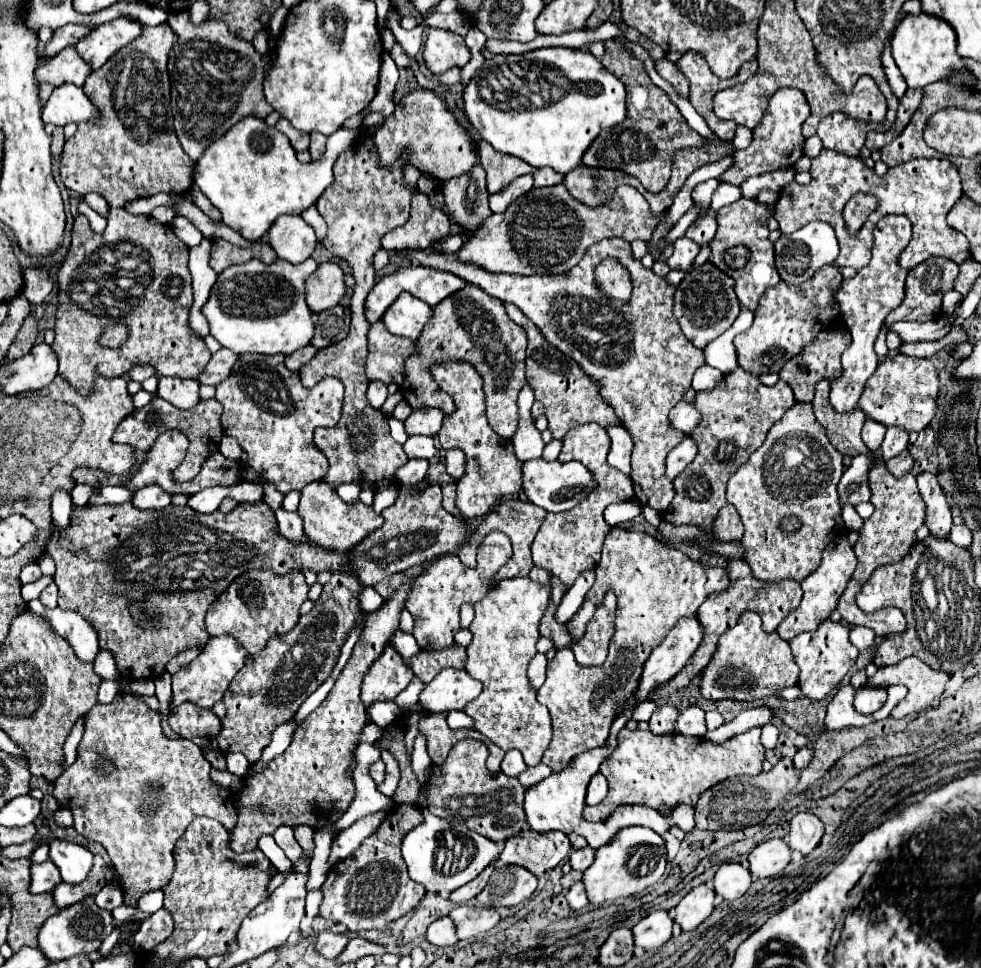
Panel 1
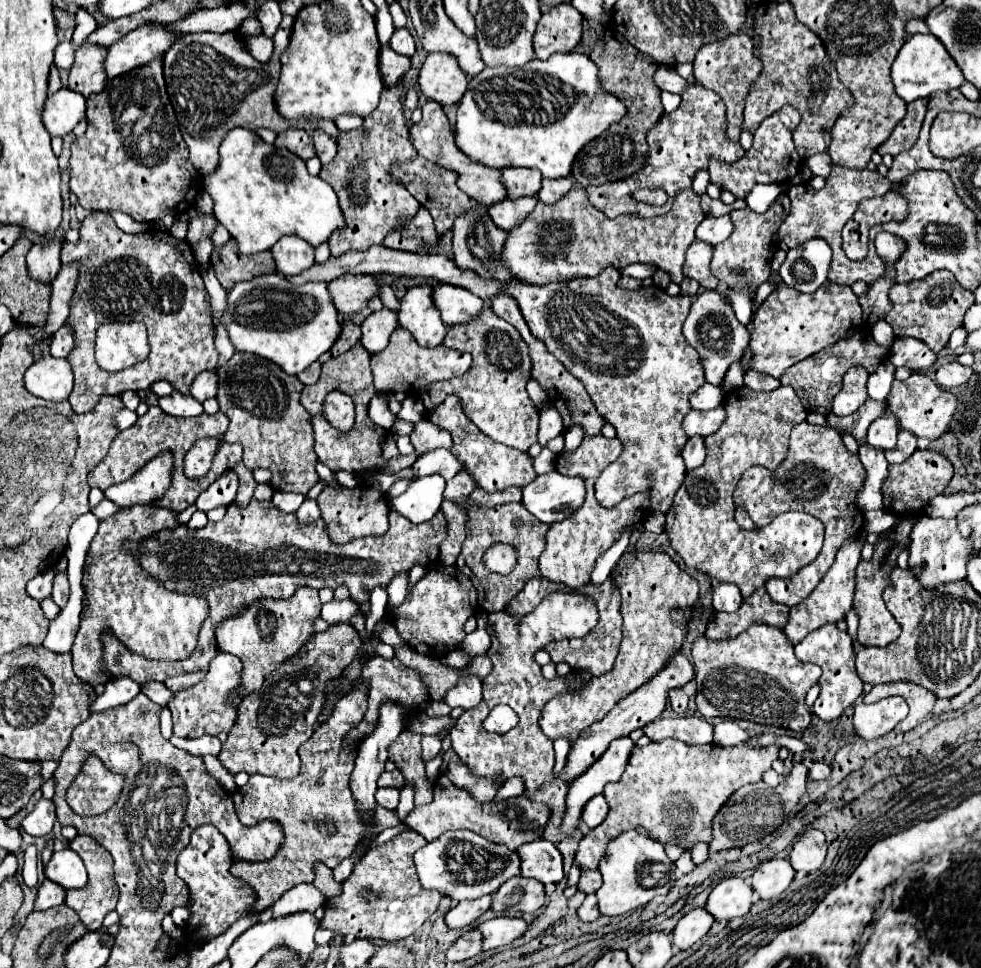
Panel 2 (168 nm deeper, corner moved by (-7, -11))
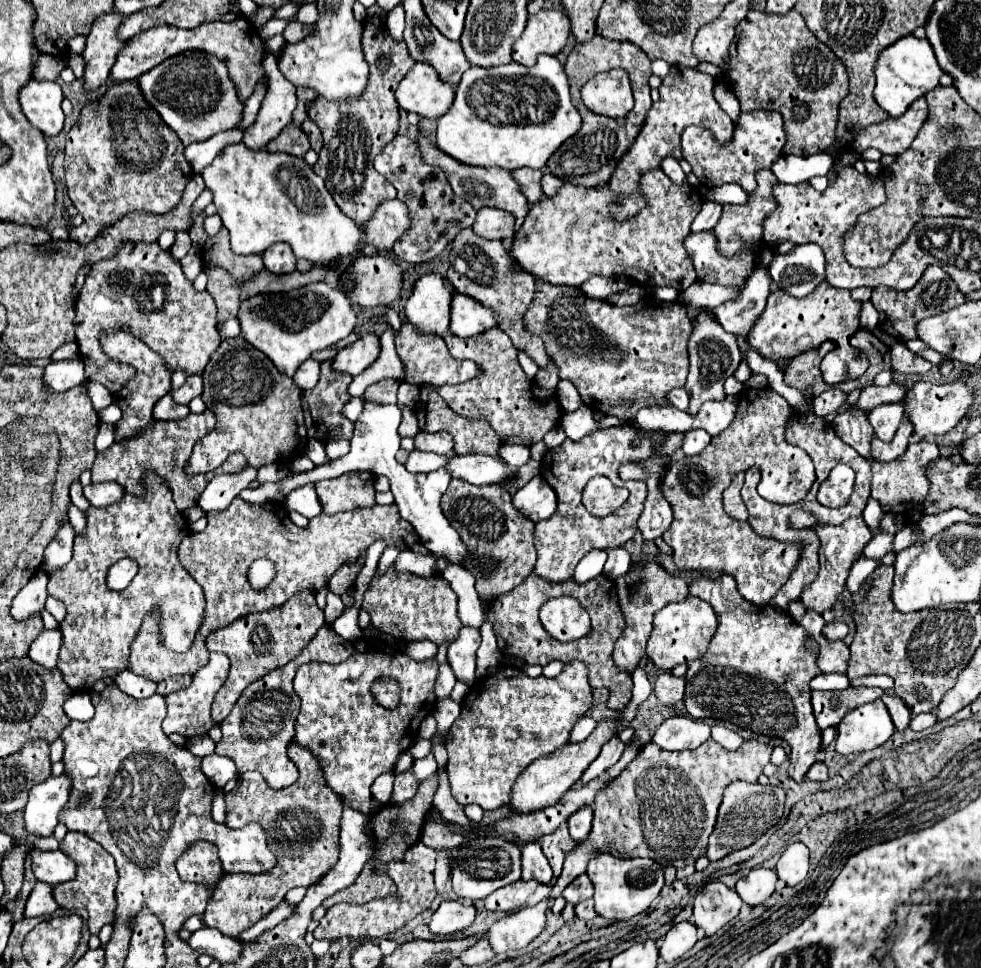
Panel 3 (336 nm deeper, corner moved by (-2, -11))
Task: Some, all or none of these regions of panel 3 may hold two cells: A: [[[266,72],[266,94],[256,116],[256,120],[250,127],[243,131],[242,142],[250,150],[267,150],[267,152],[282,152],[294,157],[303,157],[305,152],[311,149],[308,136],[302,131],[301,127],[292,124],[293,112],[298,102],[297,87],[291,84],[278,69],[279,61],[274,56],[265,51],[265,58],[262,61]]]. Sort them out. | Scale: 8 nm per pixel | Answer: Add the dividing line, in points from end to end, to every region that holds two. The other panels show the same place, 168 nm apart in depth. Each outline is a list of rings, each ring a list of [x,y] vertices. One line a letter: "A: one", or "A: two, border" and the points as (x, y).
A: two, border (291, 123), (275, 136), (265, 148)

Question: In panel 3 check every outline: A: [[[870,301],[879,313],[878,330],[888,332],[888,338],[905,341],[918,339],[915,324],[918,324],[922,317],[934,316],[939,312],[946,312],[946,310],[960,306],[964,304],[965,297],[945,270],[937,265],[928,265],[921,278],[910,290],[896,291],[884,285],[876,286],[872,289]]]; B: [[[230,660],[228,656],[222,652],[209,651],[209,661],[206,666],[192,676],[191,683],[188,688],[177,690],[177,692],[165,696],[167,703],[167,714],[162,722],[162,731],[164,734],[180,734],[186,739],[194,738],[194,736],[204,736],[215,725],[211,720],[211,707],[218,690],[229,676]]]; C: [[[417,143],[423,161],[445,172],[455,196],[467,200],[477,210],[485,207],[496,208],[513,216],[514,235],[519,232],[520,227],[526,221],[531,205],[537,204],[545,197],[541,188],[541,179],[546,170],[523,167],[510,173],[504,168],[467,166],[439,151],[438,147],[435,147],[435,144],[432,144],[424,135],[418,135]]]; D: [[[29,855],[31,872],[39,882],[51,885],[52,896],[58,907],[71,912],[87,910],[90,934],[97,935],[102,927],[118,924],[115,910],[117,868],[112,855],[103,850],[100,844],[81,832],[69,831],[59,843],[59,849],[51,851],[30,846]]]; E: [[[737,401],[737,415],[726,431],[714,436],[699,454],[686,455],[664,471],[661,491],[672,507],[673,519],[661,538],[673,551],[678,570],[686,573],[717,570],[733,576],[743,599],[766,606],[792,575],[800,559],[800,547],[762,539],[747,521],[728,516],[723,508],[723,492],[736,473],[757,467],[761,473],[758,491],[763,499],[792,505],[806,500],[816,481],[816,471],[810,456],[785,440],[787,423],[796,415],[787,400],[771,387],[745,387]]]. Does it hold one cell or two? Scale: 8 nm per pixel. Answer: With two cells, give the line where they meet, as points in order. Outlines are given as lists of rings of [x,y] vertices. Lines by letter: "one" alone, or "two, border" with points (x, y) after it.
A: one
B: one
C: two, border (512, 173), (511, 175), (517, 182), (521, 193), (530, 205)
D: two, border (59, 849), (74, 863), (74, 876), (66, 881), (51, 885)
E: one

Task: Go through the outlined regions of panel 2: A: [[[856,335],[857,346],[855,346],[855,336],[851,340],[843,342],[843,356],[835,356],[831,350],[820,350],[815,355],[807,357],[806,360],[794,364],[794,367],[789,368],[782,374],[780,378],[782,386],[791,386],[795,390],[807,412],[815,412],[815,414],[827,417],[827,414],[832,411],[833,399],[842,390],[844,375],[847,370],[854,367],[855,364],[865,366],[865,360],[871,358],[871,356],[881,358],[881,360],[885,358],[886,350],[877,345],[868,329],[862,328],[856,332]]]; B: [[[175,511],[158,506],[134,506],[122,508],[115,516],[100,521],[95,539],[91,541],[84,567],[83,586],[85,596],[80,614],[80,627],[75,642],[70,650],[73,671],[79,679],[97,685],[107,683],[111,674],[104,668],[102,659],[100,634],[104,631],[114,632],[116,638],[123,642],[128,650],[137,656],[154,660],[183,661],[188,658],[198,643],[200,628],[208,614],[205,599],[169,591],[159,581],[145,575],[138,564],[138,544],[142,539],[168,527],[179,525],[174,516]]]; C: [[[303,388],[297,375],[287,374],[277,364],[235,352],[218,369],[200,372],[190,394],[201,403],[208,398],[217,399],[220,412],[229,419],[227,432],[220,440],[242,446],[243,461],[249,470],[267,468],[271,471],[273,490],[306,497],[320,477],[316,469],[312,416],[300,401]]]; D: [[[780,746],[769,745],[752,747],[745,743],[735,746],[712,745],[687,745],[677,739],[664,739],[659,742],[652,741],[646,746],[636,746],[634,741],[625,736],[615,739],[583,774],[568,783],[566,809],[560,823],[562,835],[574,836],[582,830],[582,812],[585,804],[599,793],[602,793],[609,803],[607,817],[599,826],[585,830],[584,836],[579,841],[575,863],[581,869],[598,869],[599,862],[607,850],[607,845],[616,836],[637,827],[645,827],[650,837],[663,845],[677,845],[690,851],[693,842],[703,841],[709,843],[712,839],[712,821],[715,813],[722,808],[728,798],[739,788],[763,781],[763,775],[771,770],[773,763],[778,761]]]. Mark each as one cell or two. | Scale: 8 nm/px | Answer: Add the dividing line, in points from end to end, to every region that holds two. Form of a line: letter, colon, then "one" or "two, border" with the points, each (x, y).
A: one
B: one
C: two, border (218, 369), (218, 383), (216, 397)
D: two, border (634, 745), (630, 749), (620, 777), (616, 781), (610, 781), (602, 789), (602, 793)

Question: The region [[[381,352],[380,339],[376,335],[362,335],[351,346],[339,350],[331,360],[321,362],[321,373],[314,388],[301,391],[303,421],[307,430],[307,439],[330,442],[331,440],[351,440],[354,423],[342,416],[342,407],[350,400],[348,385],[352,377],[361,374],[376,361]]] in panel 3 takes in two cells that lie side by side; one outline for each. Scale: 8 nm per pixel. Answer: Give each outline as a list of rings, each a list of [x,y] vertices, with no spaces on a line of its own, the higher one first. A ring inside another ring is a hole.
[[[362,335],[351,346],[339,350],[331,358],[334,372],[345,373],[349,376],[361,374],[368,366],[376,361],[381,352],[380,339],[376,335]]]
[[[331,360],[321,362],[321,373],[314,388],[301,391],[301,407],[303,409],[303,421],[307,430],[307,439],[330,442],[331,440],[351,440],[354,433],[354,423],[342,416],[342,407],[350,400],[348,385],[352,382],[352,376],[341,372],[334,372]]]

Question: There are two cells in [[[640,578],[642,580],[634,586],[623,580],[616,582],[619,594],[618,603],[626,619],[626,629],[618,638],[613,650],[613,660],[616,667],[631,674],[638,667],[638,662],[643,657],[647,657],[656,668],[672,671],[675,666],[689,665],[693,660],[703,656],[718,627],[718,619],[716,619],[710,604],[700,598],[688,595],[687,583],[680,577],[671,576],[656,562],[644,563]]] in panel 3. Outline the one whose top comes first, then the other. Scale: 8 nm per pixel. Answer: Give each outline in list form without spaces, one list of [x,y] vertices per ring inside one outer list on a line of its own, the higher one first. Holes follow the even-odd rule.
[[[647,562],[644,563],[644,566],[640,572],[640,582],[635,584],[627,584],[626,581],[618,580],[617,583],[617,593],[619,594],[619,604],[626,619],[626,629],[618,641],[615,644],[613,650],[613,660],[616,663],[616,667],[618,669],[625,670],[628,673],[632,673],[634,669],[638,667],[638,662],[643,658],[647,657],[646,655],[646,644],[647,637],[650,637],[651,629],[653,626],[653,616],[657,610],[664,608],[666,604],[680,602],[681,600],[685,600],[688,595],[688,586],[687,583],[682,580],[680,577],[671,576],[667,570],[664,570],[660,564],[656,564],[656,562]]]
[[[687,595],[685,600],[666,604],[654,613],[650,637],[647,637],[647,658],[660,670],[672,671],[675,666],[689,665],[707,652],[717,627],[714,610],[700,598]]]

